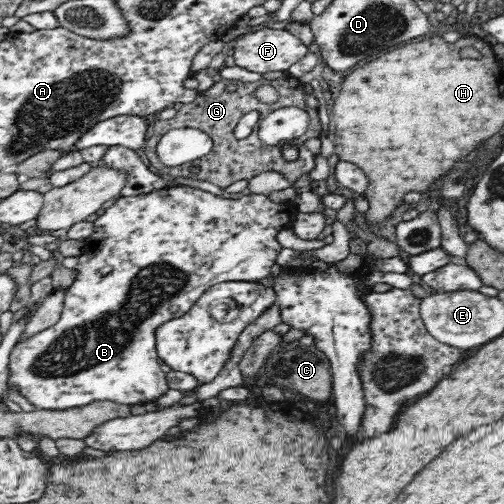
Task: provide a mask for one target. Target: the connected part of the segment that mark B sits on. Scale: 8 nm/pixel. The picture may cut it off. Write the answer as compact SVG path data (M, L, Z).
M167 185L160 190L153 190L149 193L137 194L129 197L118 197L113 202L105 206L97 214L93 221L94 232L83 239L83 253L79 256L75 266L76 278L74 282L66 288L63 310L58 322L36 336L17 342L10 354L9 368L11 378L8 387L16 387L19 392L36 408L40 409L73 409L77 406L90 404L92 401L110 401L116 404L133 405L158 402L162 396L169 391L166 381L166 374L160 370L154 331L163 322L182 316L201 297L201 294L210 286L221 282L263 282L270 277L270 269L276 263L276 258L282 250L282 245L278 241L280 230L291 227L294 222L296 208L292 202L277 203L272 202L266 195L250 193L239 199L218 197L210 192L191 187L190 185Z

